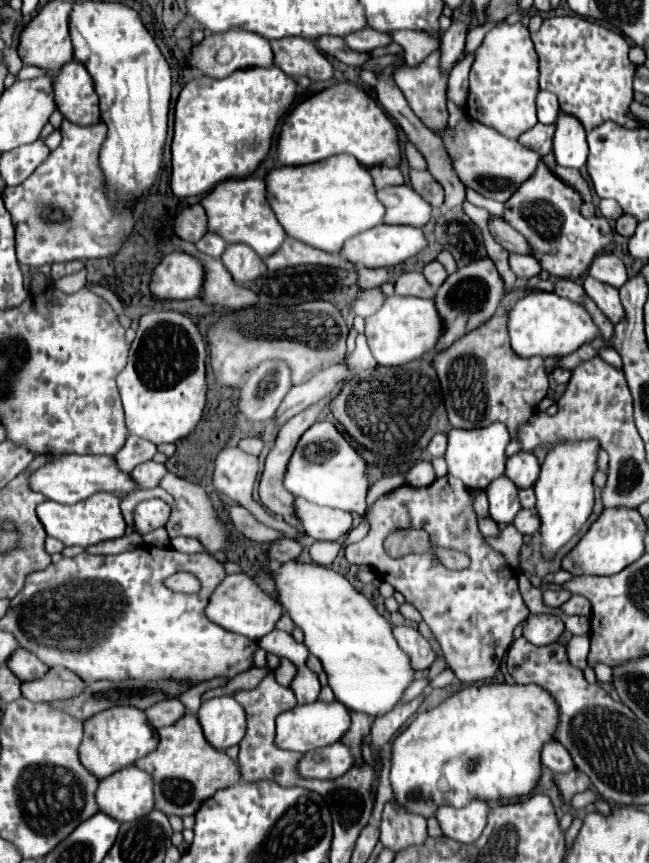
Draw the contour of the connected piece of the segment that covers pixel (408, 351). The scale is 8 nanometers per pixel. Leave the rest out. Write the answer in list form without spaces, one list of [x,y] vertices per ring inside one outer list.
[[[389,296],[383,308],[365,320],[365,336],[375,360],[381,366],[401,366],[405,362],[419,360],[425,350],[431,352],[441,336],[441,316],[433,308],[433,300],[411,298],[411,296]]]

